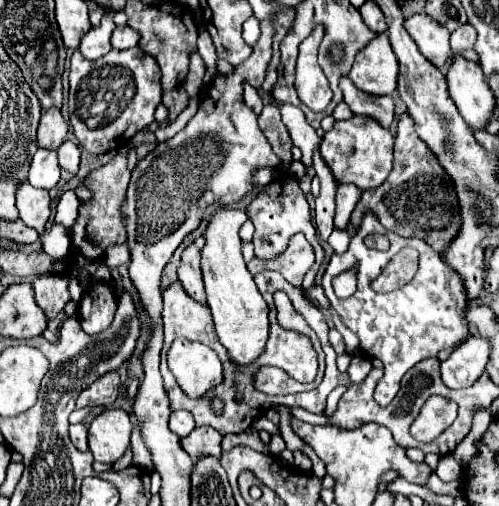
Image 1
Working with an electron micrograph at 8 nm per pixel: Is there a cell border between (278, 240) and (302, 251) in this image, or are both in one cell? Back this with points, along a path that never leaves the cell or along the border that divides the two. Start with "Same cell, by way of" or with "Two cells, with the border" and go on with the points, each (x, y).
Two cells, with the border (273, 259), (282, 254), (283, 251), (286, 251), (289, 241), (295, 235), (302, 233), (313, 246), (315, 252), (314, 265), (308, 270)

